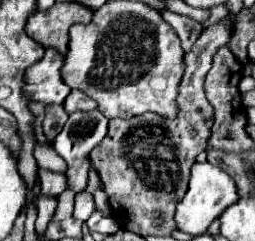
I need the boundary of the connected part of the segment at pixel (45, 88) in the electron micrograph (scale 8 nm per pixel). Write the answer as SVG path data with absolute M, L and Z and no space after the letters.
M52 47L46 49L42 61L26 71L26 93L32 101L40 103L64 103L70 87L62 83L62 63L64 55L54 51Z

